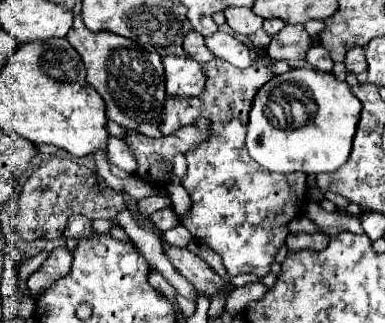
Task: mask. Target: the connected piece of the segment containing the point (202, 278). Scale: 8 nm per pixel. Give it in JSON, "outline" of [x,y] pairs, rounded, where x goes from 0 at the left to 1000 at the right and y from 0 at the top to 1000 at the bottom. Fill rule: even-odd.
{"outline":[[[421,749],[421,774],[426,786],[436,793],[442,817],[488,867],[499,873],[514,904],[530,904],[540,916],[582,898],[582,867],[556,842],[545,836],[545,824],[535,824],[509,786],[499,786],[494,774],[483,768],[457,768],[436,749]]]}

